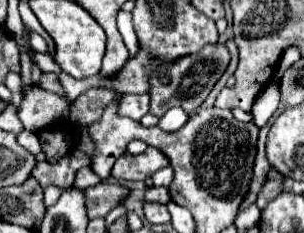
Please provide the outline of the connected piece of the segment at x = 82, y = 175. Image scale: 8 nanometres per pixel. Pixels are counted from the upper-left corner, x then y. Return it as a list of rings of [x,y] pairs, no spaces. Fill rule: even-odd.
[[[84,167],[82,171],[78,171],[76,181],[74,181],[74,185],[76,185],[78,189],[86,189],[86,187],[96,185],[96,183],[100,183],[100,177],[98,177],[90,167]]]

